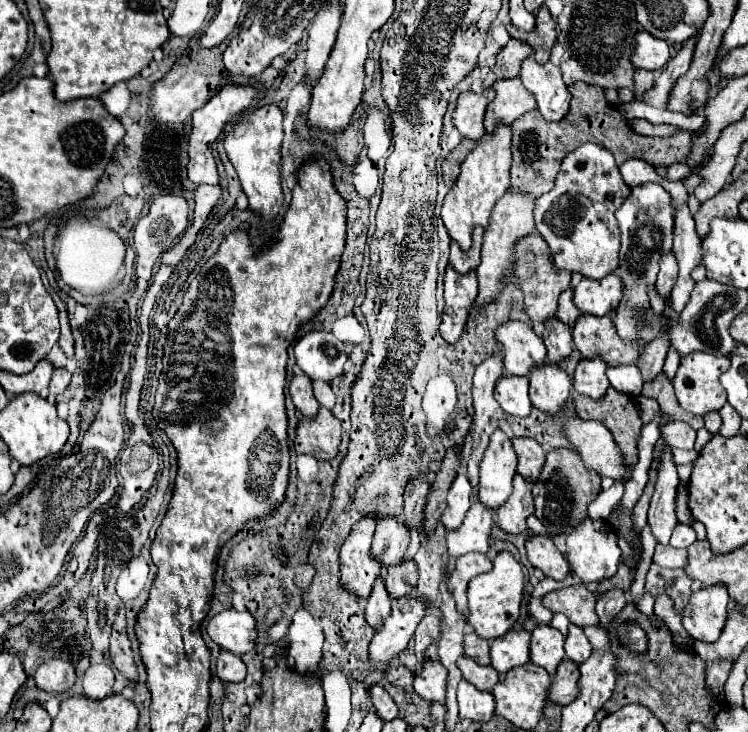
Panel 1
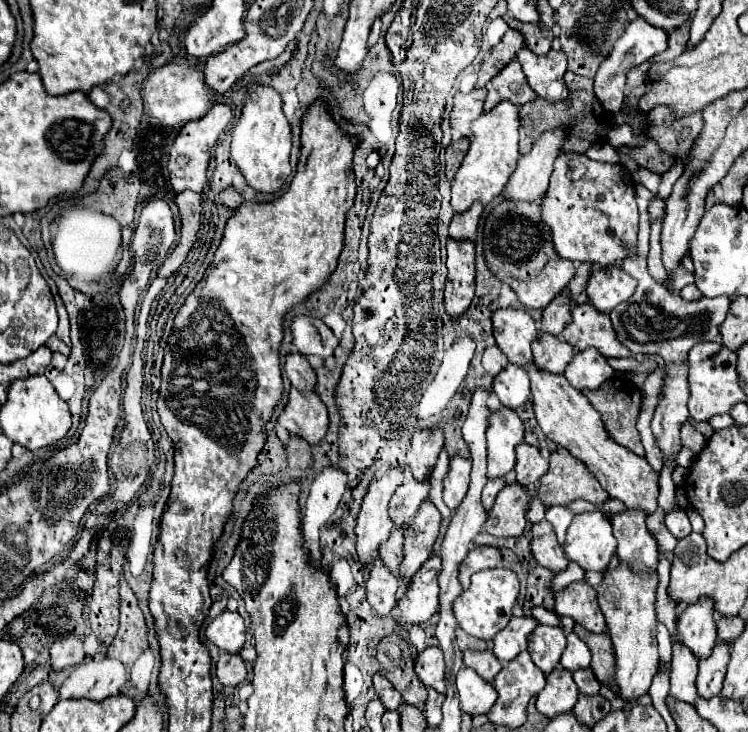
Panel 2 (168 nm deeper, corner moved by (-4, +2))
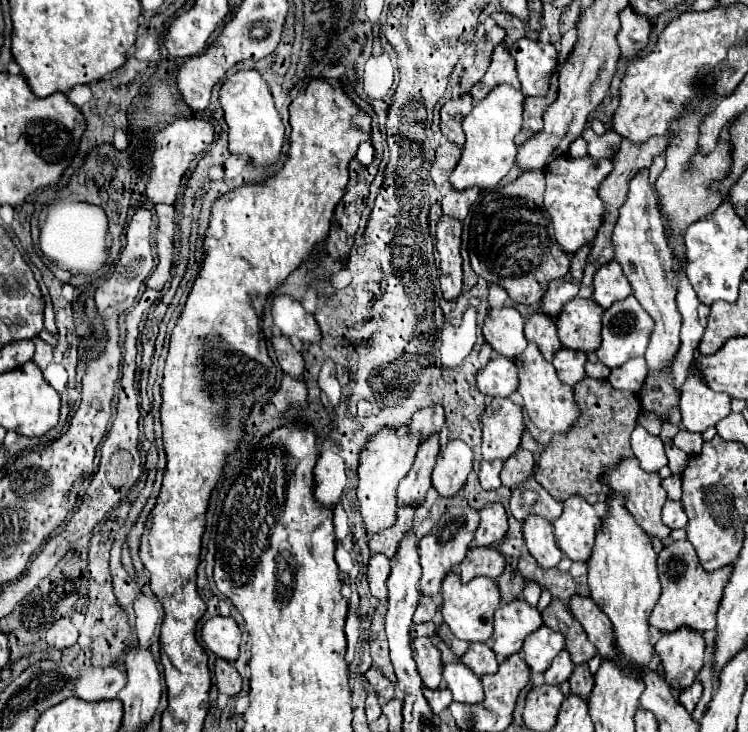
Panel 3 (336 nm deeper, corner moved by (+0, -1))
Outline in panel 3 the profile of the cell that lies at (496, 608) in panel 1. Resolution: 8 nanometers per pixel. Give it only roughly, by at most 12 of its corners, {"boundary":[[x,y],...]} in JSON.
{"boundary":[[457,572],[441,582],[441,616],[467,642],[487,642],[497,582]]}

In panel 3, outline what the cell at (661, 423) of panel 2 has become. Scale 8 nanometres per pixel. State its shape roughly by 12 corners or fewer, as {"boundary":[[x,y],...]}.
{"boundary":[[649,170],[613,230],[615,260],[655,322],[645,410],[681,422],[671,386],[681,316]]}

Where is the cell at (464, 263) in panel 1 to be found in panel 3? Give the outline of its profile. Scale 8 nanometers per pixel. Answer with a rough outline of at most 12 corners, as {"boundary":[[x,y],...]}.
{"boundary":[[477,186],[449,188],[441,200],[443,214],[463,220],[479,196]]}

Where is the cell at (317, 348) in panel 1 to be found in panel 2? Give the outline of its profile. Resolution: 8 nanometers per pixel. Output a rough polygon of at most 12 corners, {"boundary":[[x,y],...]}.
{"boundary":[[295,317],[293,345],[305,357],[327,359],[339,339],[321,319]]}

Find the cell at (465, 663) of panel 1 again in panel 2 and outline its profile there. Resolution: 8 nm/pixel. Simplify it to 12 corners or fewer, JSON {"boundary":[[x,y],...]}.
{"boundary":[[463,651],[465,667],[489,683],[503,669],[491,651]]}

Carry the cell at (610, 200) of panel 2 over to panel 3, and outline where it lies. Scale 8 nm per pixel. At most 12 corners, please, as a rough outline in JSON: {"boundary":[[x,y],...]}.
{"boundary":[[559,156],[545,168],[545,208],[569,256],[603,222],[607,158]]}

